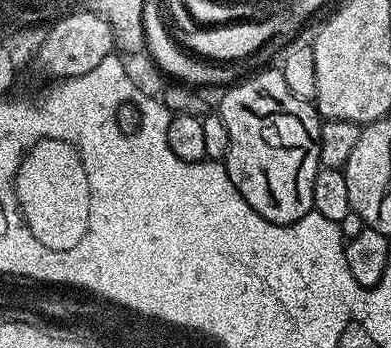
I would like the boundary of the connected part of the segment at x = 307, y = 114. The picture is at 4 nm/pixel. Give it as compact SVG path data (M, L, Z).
M280 69L273 71L258 70L230 86L229 91L221 99L219 113L223 117L223 125L227 125L227 133L231 133L229 152L223 160L227 173L239 189L239 193L267 221L272 223L294 223L313 210L313 190L315 177L321 167L319 145L321 139L322 118L313 103L303 101L287 89L287 81L283 81Z

